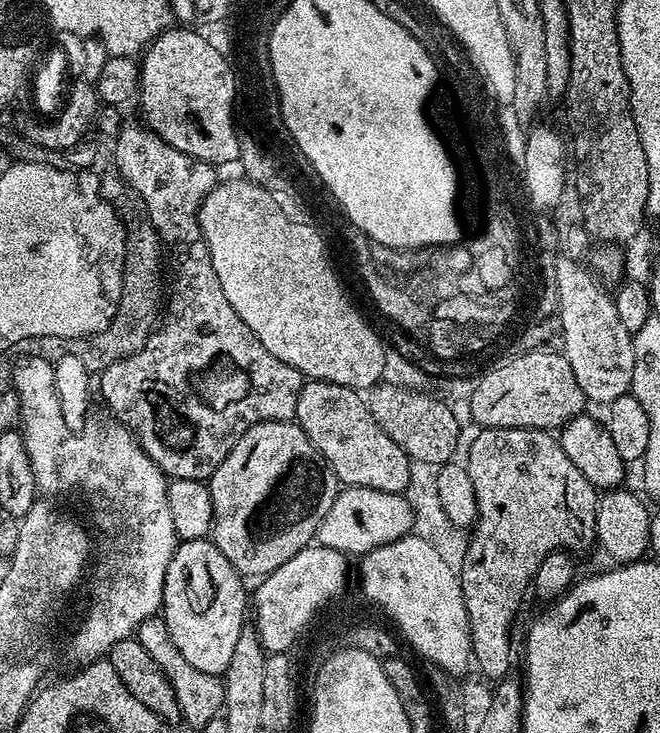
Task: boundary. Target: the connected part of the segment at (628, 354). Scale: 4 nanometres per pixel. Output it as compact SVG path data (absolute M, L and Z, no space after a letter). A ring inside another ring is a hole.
M557 254L554 257L549 266L545 268L544 278L548 285L552 286L556 292L556 298L558 300L558 312L560 314L560 328L562 330L562 342L564 348L562 347L562 354L570 362L571 370L574 371L574 376L578 380L578 386L582 387L582 392L587 401L598 402L602 406L609 405L610 402L614 401L620 395L627 393L630 390L630 382L633 374L633 364L634 364L634 352L633 352L633 340L632 335L626 326L619 320L618 310L615 310L612 296L609 293L605 293L597 284L597 282L590 276L589 272L586 270L580 270L581 265L579 261L572 260L570 257L566 257L563 254Z

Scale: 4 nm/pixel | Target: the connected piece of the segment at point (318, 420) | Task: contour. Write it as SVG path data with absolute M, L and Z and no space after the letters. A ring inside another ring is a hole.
M308 380L298 394L295 423L319 450L320 457L328 463L341 485L387 492L405 491L409 458L402 446L374 422L365 397L357 389L325 380Z

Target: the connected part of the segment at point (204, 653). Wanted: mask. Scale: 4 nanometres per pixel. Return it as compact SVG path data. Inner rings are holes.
M208 538L177 543L174 558L166 566L162 609L166 630L170 630L174 646L178 646L178 654L196 669L206 670L206 674L223 677L238 634L246 627L244 611L249 611L250 596L244 593L243 583L240 573L226 562L226 554Z

